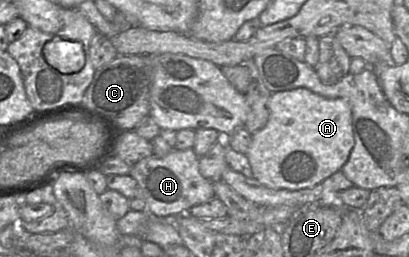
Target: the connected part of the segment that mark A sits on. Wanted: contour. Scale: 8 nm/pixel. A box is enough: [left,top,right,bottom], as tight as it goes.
[246,88,354,189]

